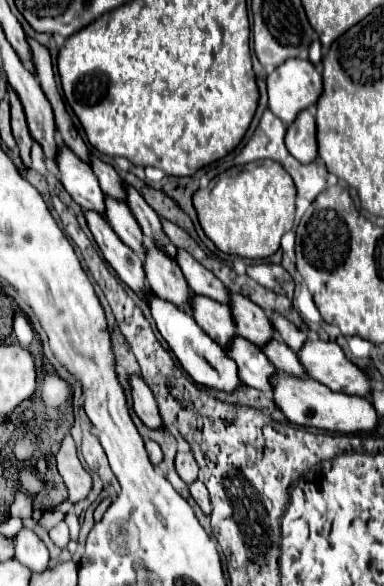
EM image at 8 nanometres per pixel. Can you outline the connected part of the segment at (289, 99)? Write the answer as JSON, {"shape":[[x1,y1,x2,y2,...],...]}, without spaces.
{"shape":[[288,58,268,76,268,106,284,122,292,124,296,114,316,104,322,94,322,74,310,60]]}

